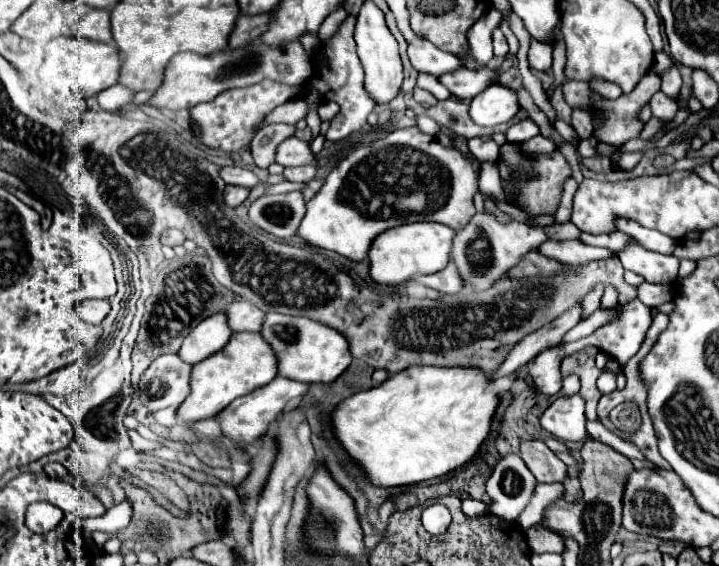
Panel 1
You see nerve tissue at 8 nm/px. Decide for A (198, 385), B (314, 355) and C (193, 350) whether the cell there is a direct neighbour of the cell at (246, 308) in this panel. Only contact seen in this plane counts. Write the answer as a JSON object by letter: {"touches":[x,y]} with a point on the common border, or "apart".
{"A":{"touches":[247,331]},"B":{"touches":[263,322]},"C":{"touches":[228,323]}}

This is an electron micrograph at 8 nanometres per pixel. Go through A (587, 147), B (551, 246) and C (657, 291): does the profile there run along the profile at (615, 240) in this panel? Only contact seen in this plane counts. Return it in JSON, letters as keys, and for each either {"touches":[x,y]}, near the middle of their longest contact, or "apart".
{"A":"apart","B":{"touches":[596,246]},"C":"apart"}

